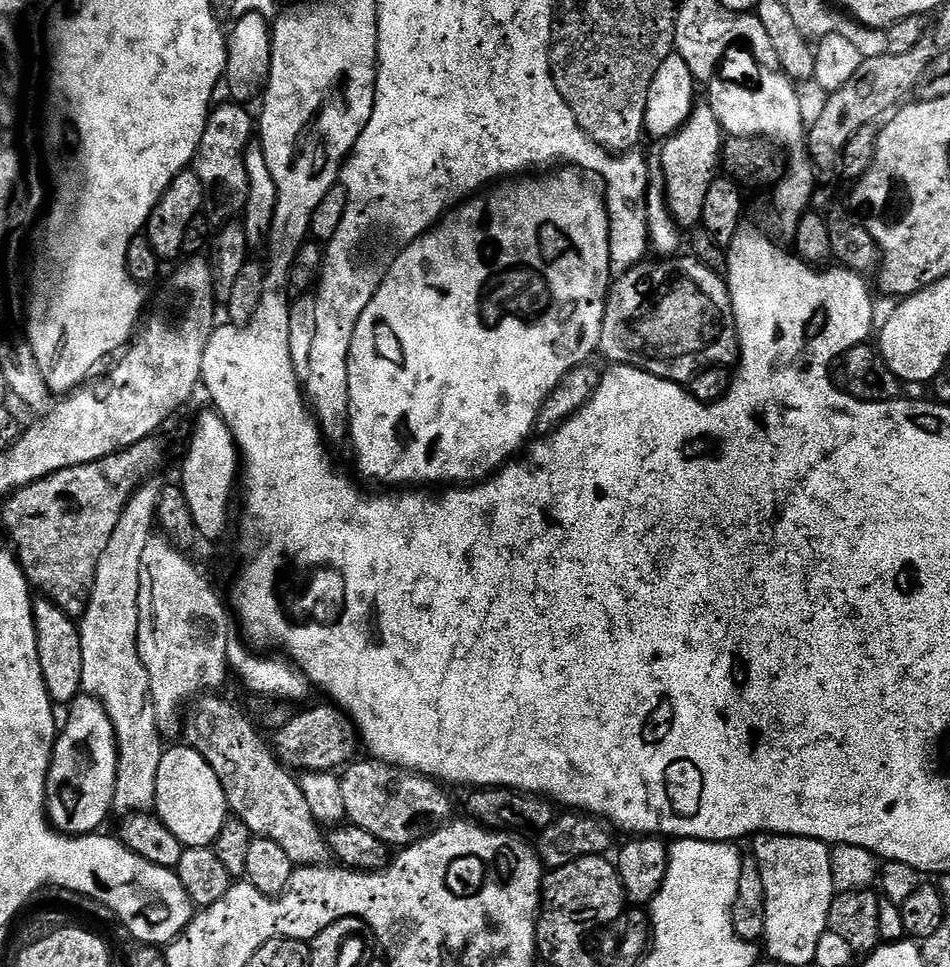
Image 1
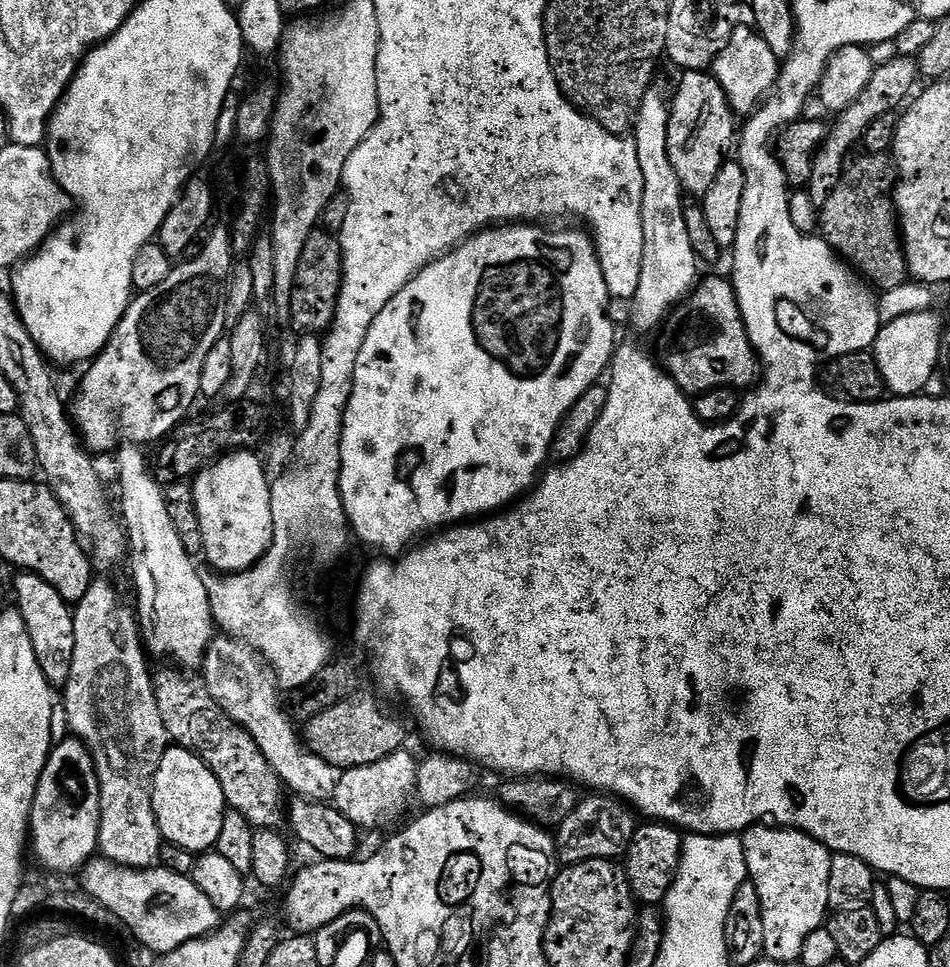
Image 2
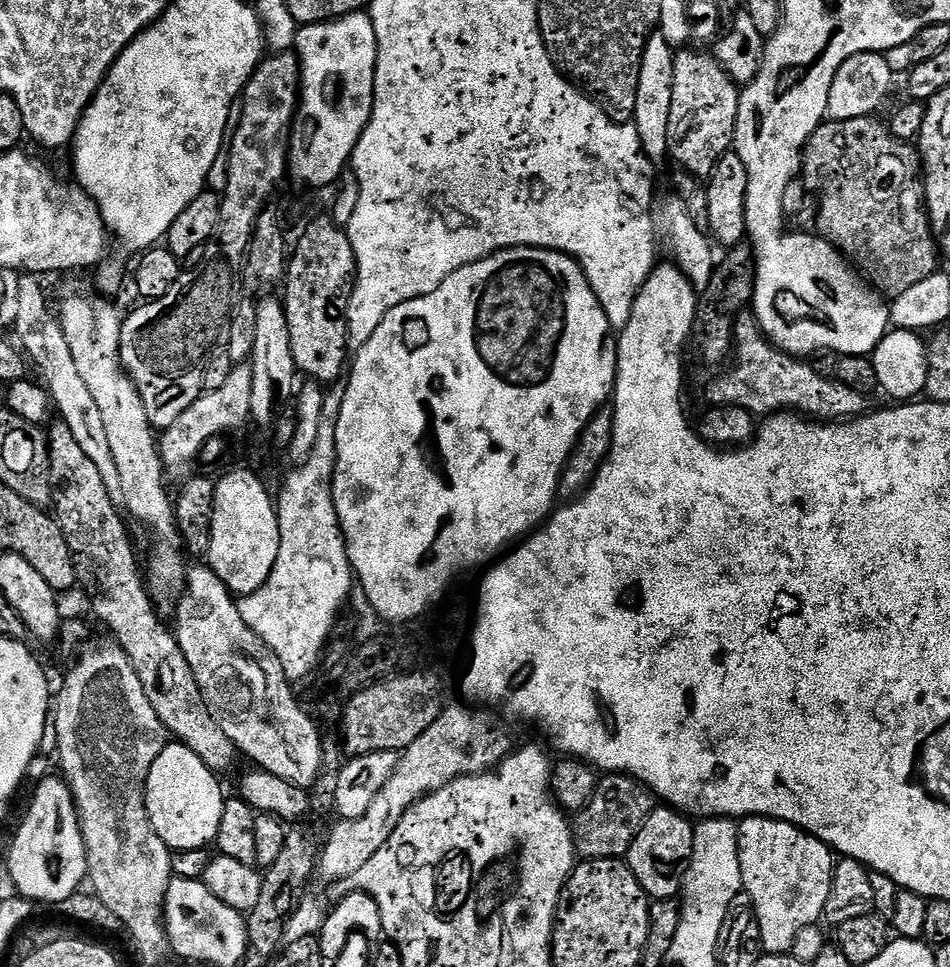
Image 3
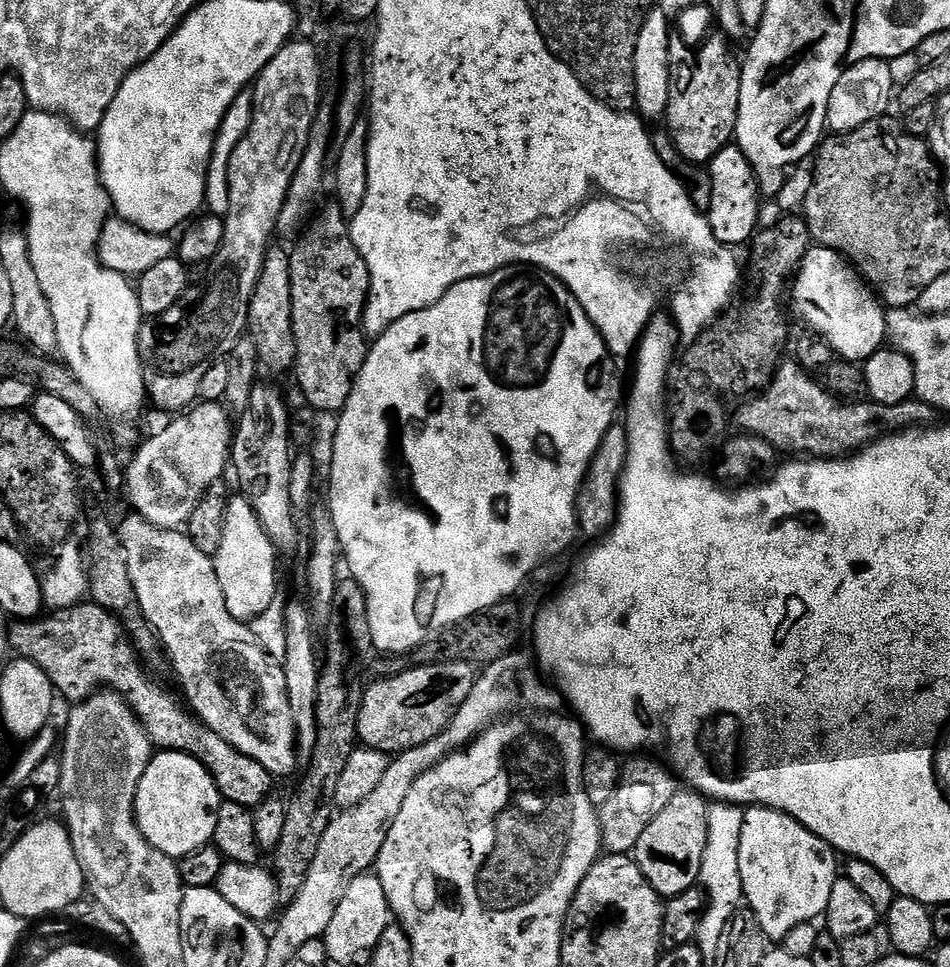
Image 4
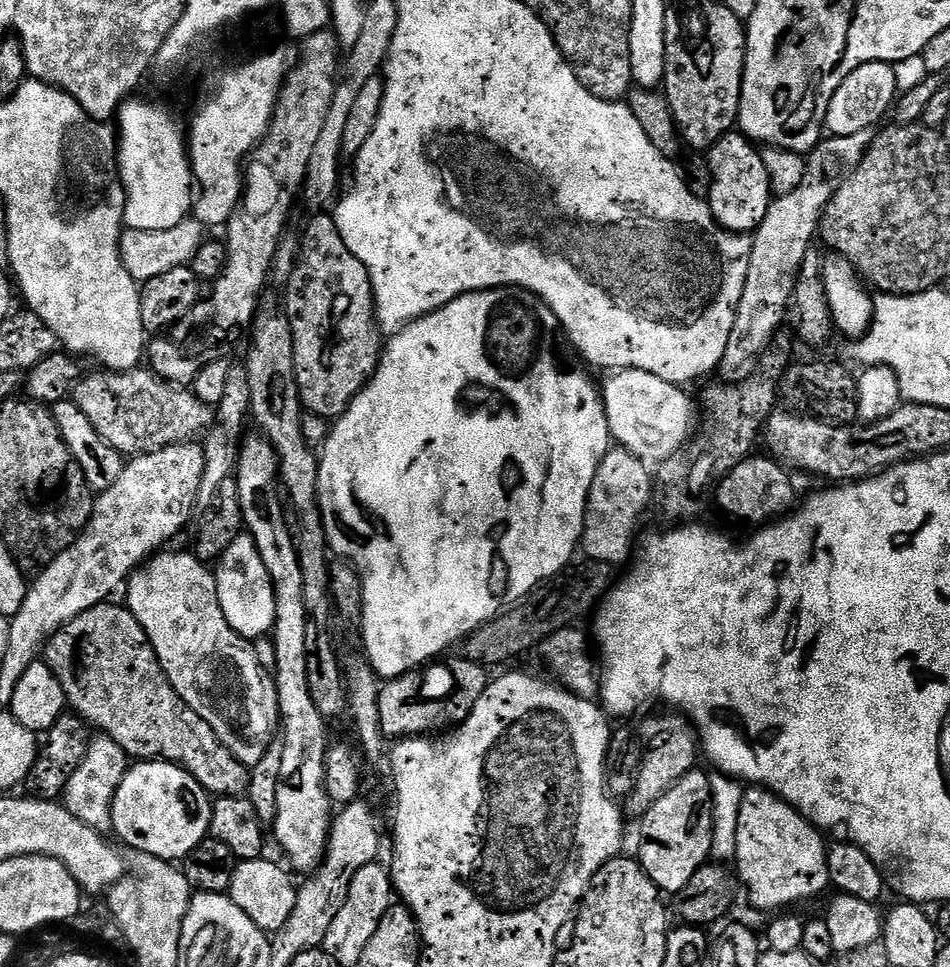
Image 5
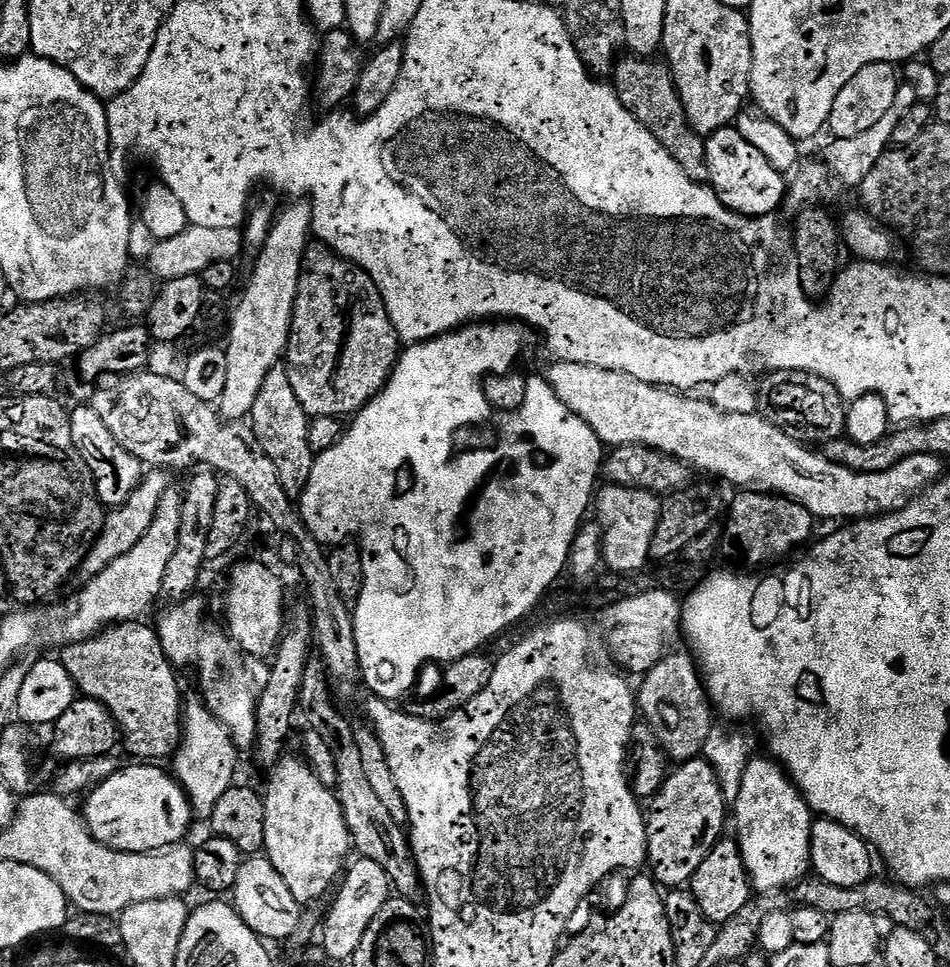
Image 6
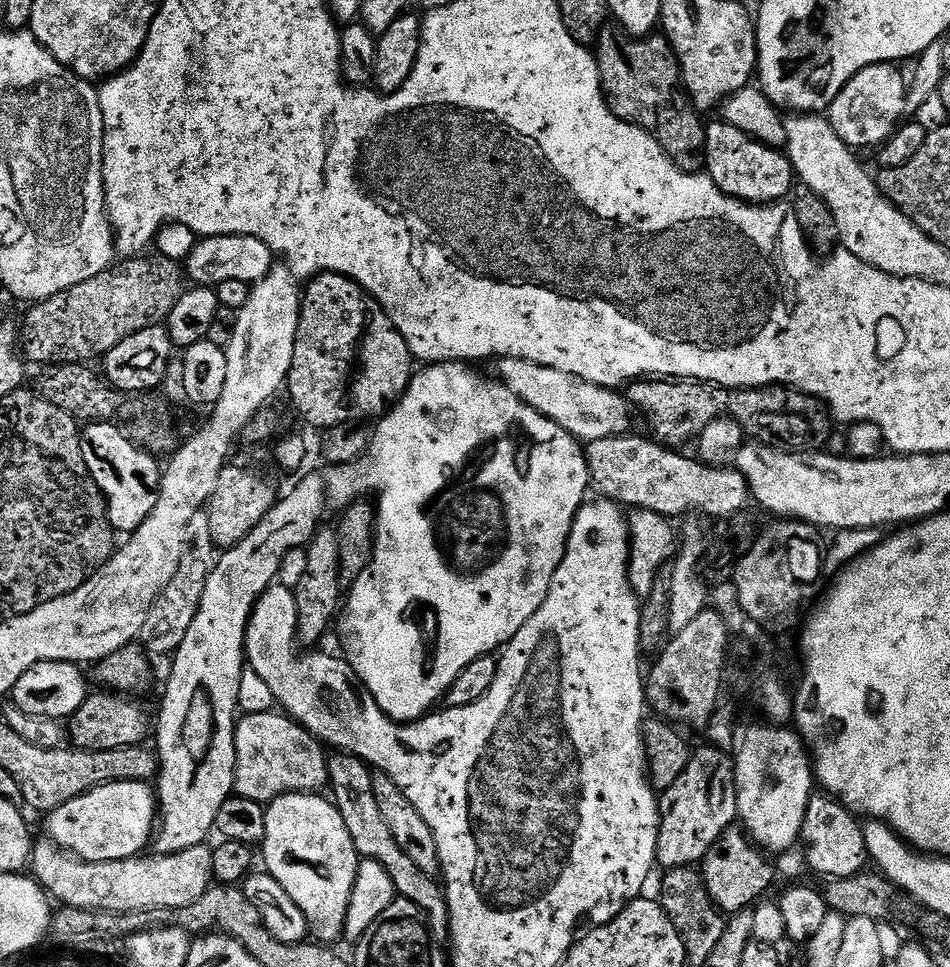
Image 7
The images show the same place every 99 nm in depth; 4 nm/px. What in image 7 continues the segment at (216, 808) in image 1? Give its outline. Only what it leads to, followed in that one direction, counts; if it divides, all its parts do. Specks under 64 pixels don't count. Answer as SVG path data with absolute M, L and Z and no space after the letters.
M110 782L82 794L78 798L70 798L53 812L47 813L44 824L47 839L75 856L90 862L114 862L115 860L131 860L149 847L158 824L158 796L153 785L148 782Z

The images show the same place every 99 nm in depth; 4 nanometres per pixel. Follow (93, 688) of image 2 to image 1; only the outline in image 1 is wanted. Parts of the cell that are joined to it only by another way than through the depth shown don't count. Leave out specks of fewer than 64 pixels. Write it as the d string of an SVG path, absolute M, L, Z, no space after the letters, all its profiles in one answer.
M156 478L149 479L147 482L137 488L134 495L130 498L130 502L126 506L126 510L122 514L122 518L118 518L118 526L114 530L114 534L110 534L110 542L106 546L106 550L102 554L102 558L98 562L98 570L94 578L94 586L88 608L84 611L82 619L79 621L80 641L82 642L82 692L85 697L94 699L99 702L106 710L106 714L110 718L110 722L116 731L116 745L120 751L118 758L118 774L116 775L116 789L114 790L114 798L112 799L113 809L117 813L123 814L148 814L155 809L156 806L156 787L158 786L158 766L162 766L162 758L166 751L166 744L163 744L162 733L158 722L156 721L156 711L154 710L154 702L152 701L152 691L150 690L150 678L146 674L146 666L142 662L142 658L138 654L138 590L140 589L140 575L142 574L142 554L146 551L146 542L152 540L154 535L154 525L158 520L158 509L162 499L162 484L156 481Z

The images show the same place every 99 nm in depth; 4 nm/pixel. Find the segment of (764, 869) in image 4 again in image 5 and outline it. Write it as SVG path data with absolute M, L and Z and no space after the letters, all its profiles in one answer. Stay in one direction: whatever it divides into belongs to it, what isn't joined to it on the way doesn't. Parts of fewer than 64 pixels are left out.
M752 786L742 798L742 810L738 810L738 838L734 868L739 883L748 891L752 904L764 912L779 913L788 910L791 904L800 904L829 887L828 848L821 829L815 828L797 808L792 808L781 796L775 796L767 788Z

